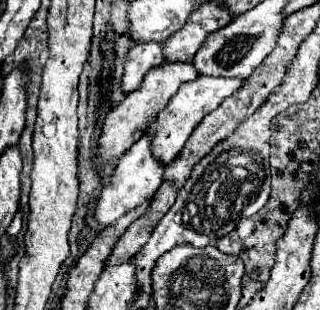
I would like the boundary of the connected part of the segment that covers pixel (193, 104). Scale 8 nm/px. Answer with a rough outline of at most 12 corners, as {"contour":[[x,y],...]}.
{"contour":[[198,76],[158,114],[148,132],[154,158],[170,164],[200,120],[242,78]]}

